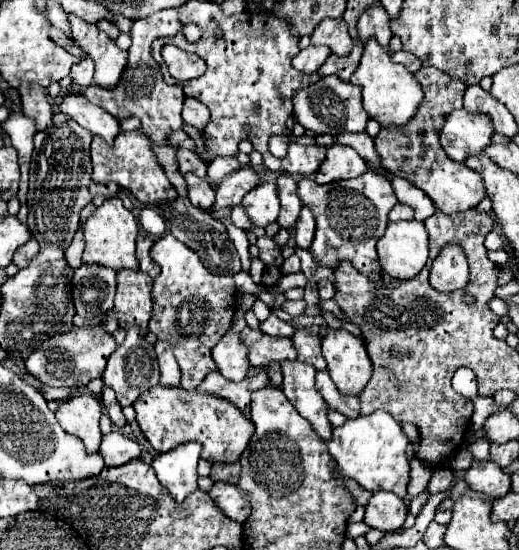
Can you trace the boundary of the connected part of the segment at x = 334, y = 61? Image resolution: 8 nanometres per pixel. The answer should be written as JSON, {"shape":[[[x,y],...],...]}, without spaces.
{"shape":[[[354,38],[355,46],[353,46],[353,50],[351,50],[351,54],[349,56],[335,56],[335,54],[331,54],[329,58],[327,58],[327,62],[317,70],[321,76],[331,76],[331,74],[335,74],[337,78],[341,78],[341,80],[349,80],[351,78],[351,74],[355,72],[355,68],[357,68],[357,64],[359,64],[359,60],[361,60],[361,50],[363,50],[363,44],[359,42],[357,38]]]}

